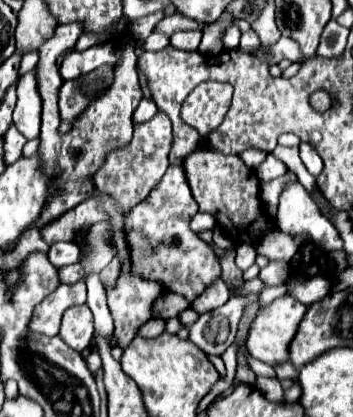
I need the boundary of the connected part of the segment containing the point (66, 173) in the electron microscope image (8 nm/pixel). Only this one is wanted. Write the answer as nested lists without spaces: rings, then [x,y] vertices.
[[[61,24],[61,26],[55,26],[53,36],[47,38],[39,48],[39,62],[37,62],[35,78],[37,78],[37,90],[39,90],[41,102],[43,102],[41,134],[39,134],[39,138],[41,138],[41,146],[39,146],[41,166],[45,166],[45,174],[55,176],[57,186],[61,186],[61,194],[57,194],[57,198],[49,198],[49,202],[45,202],[45,210],[41,210],[39,222],[33,222],[33,226],[29,226],[29,228],[37,228],[37,230],[51,224],[61,214],[75,208],[77,204],[81,204],[85,198],[89,198],[93,194],[93,184],[91,184],[93,172],[101,166],[105,154],[109,154],[117,146],[125,146],[131,140],[131,132],[133,132],[131,116],[141,100],[141,86],[139,86],[136,68],[135,41],[129,38],[123,46],[121,60],[117,62],[115,86],[111,86],[105,96],[97,98],[73,122],[73,128],[67,134],[57,132],[57,126],[59,126],[57,98],[59,98],[59,88],[61,88],[63,80],[55,68],[55,60],[57,60],[57,56],[67,52],[67,48],[71,48],[79,36],[81,36],[81,28],[77,24]]]

